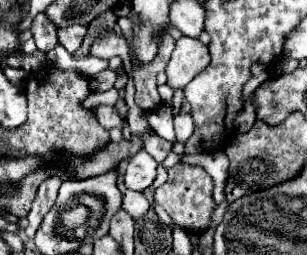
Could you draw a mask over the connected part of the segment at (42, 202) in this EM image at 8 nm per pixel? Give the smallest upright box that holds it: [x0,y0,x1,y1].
[24,176,60,238]

